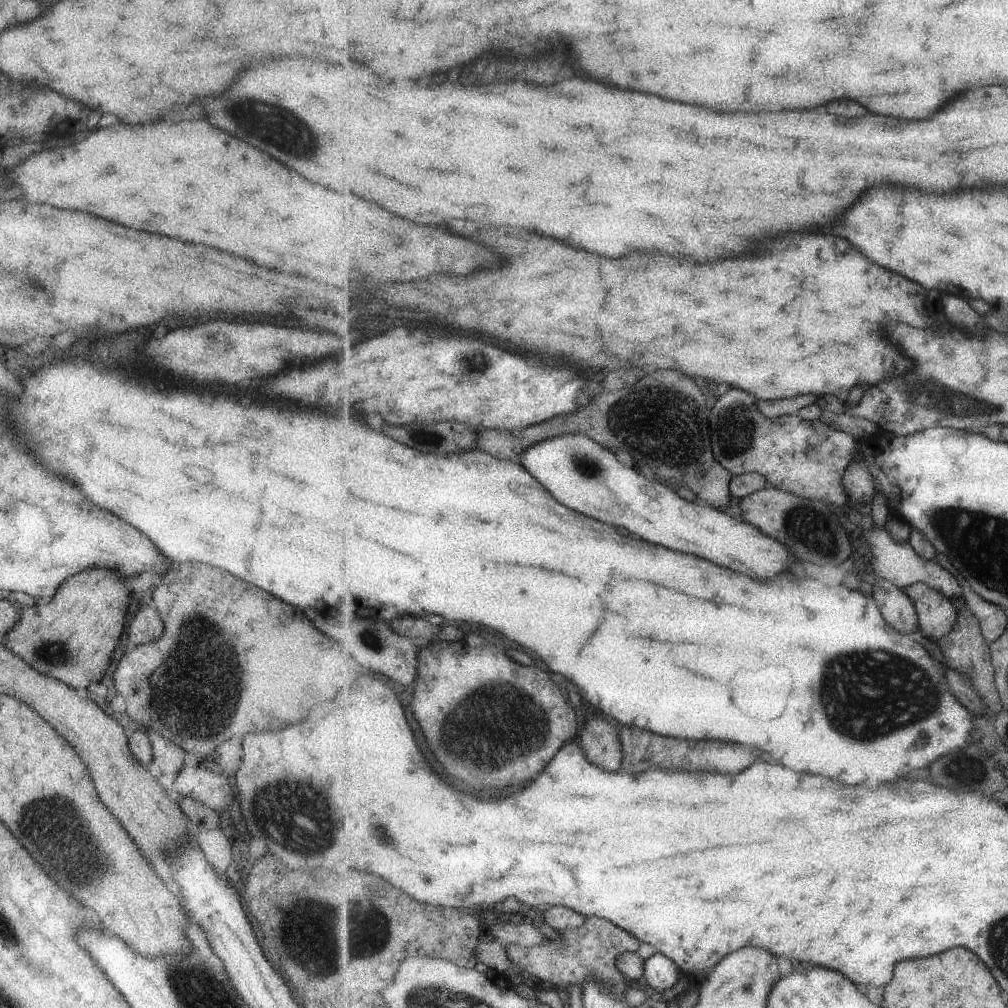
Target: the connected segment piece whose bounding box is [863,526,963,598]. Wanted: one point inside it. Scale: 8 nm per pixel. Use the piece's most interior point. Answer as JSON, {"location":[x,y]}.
{"location":[899,562]}

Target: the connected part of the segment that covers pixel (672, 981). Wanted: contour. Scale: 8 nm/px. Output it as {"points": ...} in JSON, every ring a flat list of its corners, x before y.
{"points":[[658,953,646,960,645,979,652,988,661,993,673,988,682,974,684,972,679,964,665,954]]}

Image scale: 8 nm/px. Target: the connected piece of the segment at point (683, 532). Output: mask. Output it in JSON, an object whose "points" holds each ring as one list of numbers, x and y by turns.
{"points":[[563,434,551,440,531,444,518,454,519,460,561,500,561,504,603,520,617,528,629,528,647,542,661,544,681,552,693,552,715,564,727,566,755,578,767,578,787,568,789,546,763,532,757,524,735,519,722,509,701,506,681,498,670,484,651,480,637,468,629,468,619,458,583,434]]}

